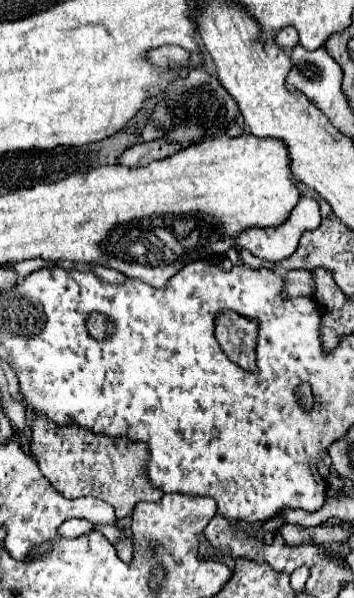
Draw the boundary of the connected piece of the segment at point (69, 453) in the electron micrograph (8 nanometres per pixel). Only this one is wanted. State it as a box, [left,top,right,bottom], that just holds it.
[31,412,161,518]

